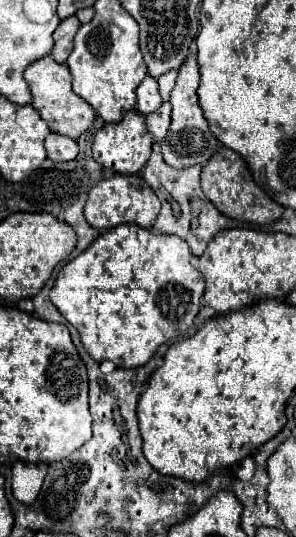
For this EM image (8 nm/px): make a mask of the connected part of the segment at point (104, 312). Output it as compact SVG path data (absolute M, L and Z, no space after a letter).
M119 225L119 227L113 227L109 231L105 231L103 235L99 235L93 245L83 251L79 257L75 257L73 261L69 261L59 273L57 273L57 279L55 279L55 285L51 289L51 301L53 305L59 309L59 313L79 331L79 337L81 337L81 343L85 347L85 351L95 359L95 361L113 361L117 367L121 369L133 369L133 367L141 367L145 365L153 353L157 351L157 347L161 343L167 343L171 339L177 339L181 337L183 333L187 333L191 327L193 327L193 321L195 321L195 315L199 313L199 305L201 305L201 295L205 293L205 279L203 275L191 265L191 251L187 247L187 243L175 235L155 235L151 233L149 229L143 229L139 225Z

